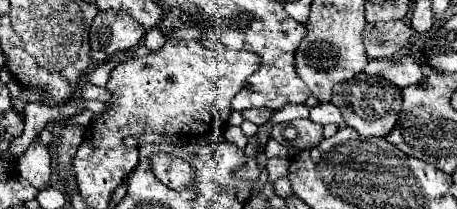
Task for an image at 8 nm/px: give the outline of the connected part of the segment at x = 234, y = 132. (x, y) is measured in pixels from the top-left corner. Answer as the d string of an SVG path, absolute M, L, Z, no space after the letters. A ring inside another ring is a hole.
M228 126L226 132L224 132L224 138L226 138L228 142L234 142L236 146L242 146L242 148L248 144L248 138L244 136L244 132L242 132L240 126Z

